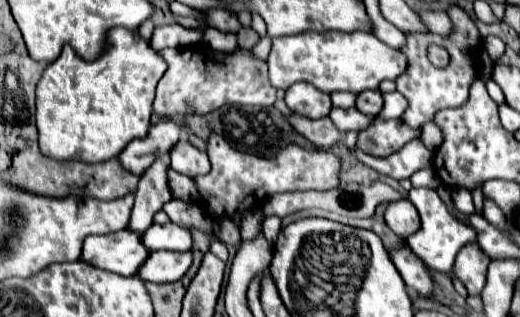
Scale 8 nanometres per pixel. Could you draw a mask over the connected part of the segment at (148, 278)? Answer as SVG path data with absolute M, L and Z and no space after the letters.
M151 252L139 266L137 276L145 282L175 282L191 266L191 252Z

